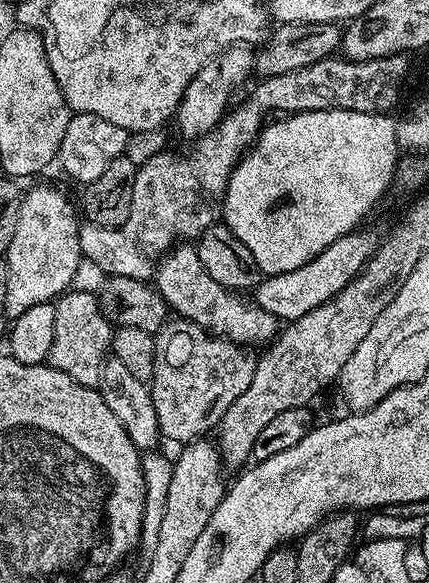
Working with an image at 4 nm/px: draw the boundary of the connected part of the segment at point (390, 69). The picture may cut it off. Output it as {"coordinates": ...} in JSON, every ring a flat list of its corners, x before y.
{"coordinates":[[336,54,328,60,313,62,313,66,289,70,289,74,277,74,260,79,255,93,244,104,236,103,233,110,228,111,215,129,198,137,192,143,195,145,184,156,174,156,170,150,164,150,149,158,145,164,138,165,133,182,133,202,129,218,125,218,123,225,119,228,106,228,86,222,80,223,79,241,84,257,97,262,97,266,101,266,101,270,105,270,108,276,150,281,156,275,156,267,164,254,170,252,180,242,198,241,199,235,220,219,223,195,229,186,231,169,239,163,239,157,254,144,259,133,263,131,265,121,268,119,267,112,294,114,340,108,358,112,390,113,392,111,390,108,398,102,399,95,403,92,403,83,407,80,407,60,408,57,403,54,372,60,349,60]]}

